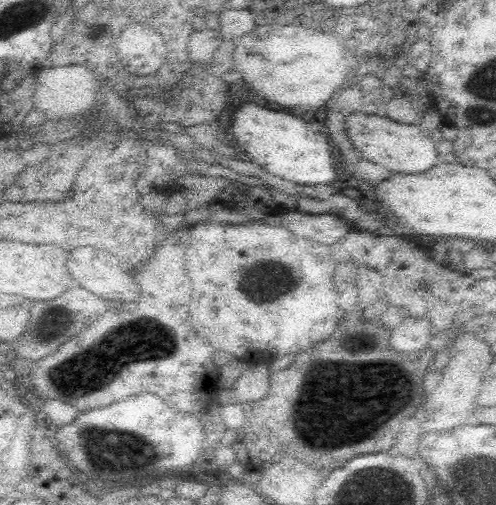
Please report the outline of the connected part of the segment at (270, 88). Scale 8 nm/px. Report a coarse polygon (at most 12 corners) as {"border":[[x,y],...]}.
{"border":[[261,25],[233,67],[267,101],[313,109],[349,63],[325,33]]}

